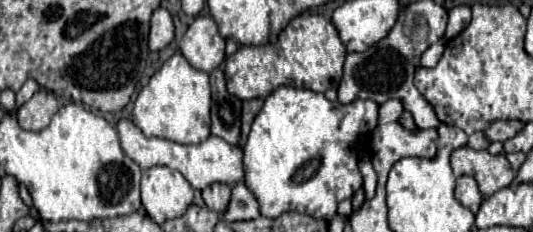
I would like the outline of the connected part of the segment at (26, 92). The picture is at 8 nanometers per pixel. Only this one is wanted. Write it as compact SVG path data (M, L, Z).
M28 79L28 81L22 85L22 89L16 93L16 107L22 107L36 91L38 91L38 83L36 83L34 79Z

